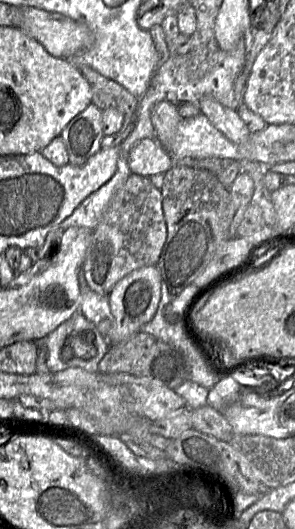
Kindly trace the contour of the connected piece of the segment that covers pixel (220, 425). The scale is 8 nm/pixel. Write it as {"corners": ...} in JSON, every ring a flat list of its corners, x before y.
{"corners":[[209,405,192,410,193,429,215,438,230,442,234,436,231,425,224,415]]}

